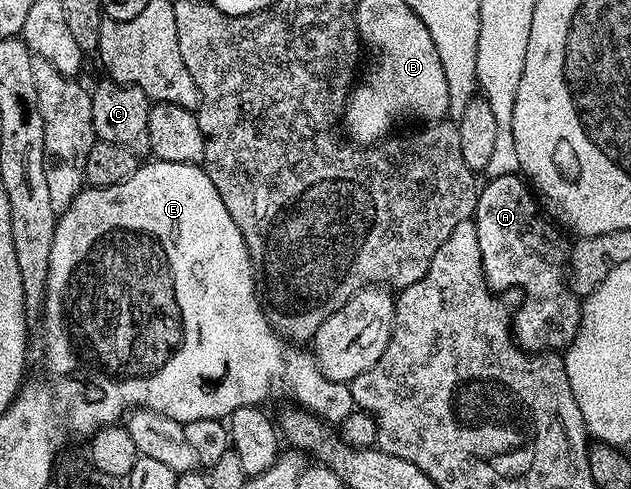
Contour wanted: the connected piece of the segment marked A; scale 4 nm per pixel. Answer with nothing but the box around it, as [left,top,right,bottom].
[472,175,582,354]

